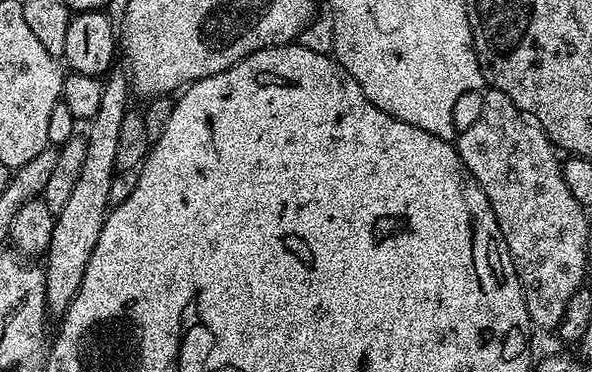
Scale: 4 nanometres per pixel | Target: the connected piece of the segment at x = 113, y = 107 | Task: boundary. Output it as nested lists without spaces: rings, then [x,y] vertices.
[[[112,72],[106,78],[103,86],[101,108],[86,126],[85,164],[81,167],[81,176],[77,178],[77,183],[73,186],[71,198],[66,201],[64,209],[55,214],[53,239],[49,239],[49,247],[45,254],[47,265],[45,264],[43,270],[46,275],[47,312],[55,319],[62,318],[73,303],[81,287],[81,279],[85,279],[85,267],[89,267],[93,247],[97,247],[97,239],[101,239],[101,227],[112,208],[109,203],[109,187],[117,172],[115,164],[117,163],[117,142],[119,142],[121,131],[121,119],[125,119],[129,111],[129,105],[127,105],[128,78],[122,72],[121,74],[114,73]]]

